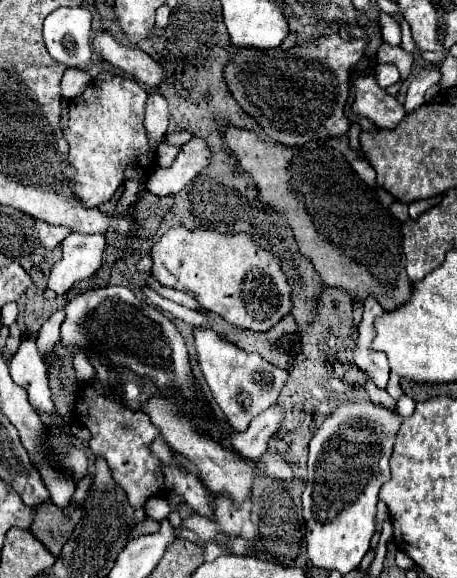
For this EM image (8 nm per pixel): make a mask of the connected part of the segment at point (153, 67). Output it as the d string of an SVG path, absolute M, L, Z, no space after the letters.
M99 30L95 34L93 46L105 62L117 68L117 72L123 72L149 88L155 88L165 80L165 70L159 62L155 62L147 52L139 48L119 44L109 32Z

